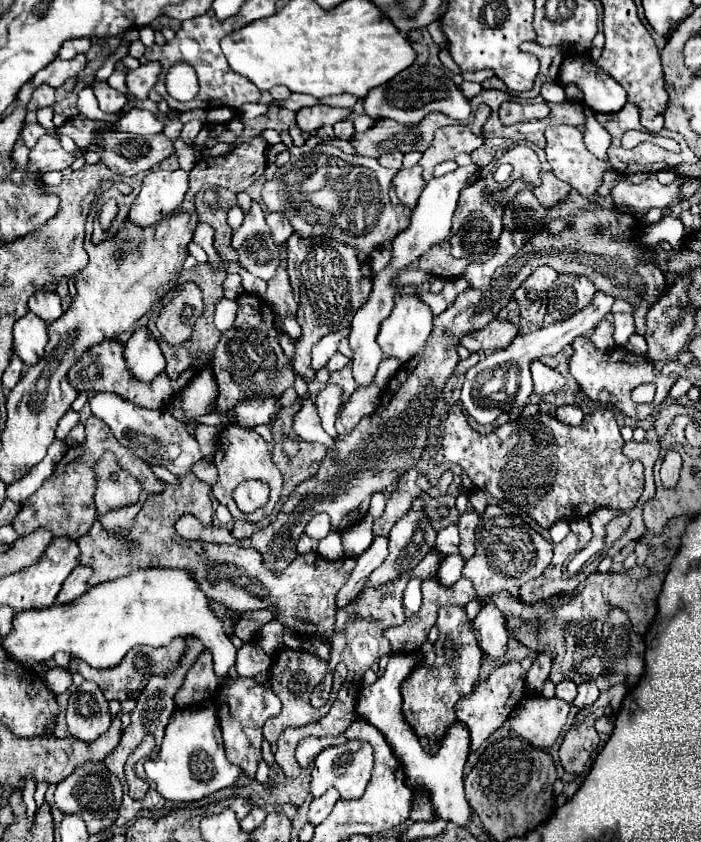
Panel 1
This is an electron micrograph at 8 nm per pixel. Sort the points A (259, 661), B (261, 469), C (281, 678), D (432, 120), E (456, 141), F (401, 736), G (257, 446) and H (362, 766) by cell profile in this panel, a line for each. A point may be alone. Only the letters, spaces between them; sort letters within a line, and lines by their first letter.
A
B G
C
D
E
F
H

